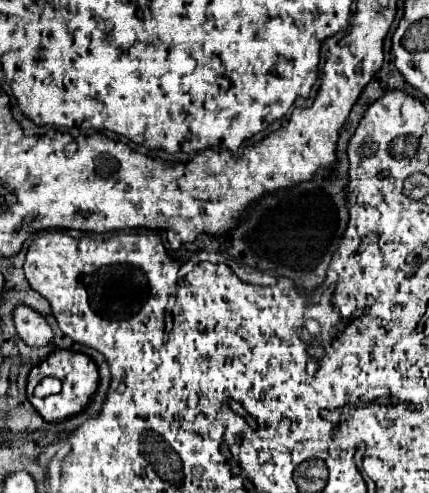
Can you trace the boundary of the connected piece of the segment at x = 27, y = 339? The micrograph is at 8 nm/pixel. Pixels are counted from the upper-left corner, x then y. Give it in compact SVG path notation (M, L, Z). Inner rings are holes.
M22 304L16 306L14 324L26 346L42 348L42 346L48 346L54 342L54 334L52 334L52 328L48 326L46 318L28 306L22 306Z

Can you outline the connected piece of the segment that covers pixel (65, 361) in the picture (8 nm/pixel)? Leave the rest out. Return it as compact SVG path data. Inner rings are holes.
M56 350L52 352L42 364L34 366L30 376L28 376L28 400L32 402L32 406L38 410L38 414L48 420L48 422L60 422L66 418L72 418L76 414L80 414L82 410L86 410L96 394L100 376L98 376L98 366L94 364L94 360L90 360L86 354L82 352L70 352L70 350ZM46 376L54 376L62 380L62 392L56 396L46 396L46 398L36 398L34 396L34 388L46 378Z

